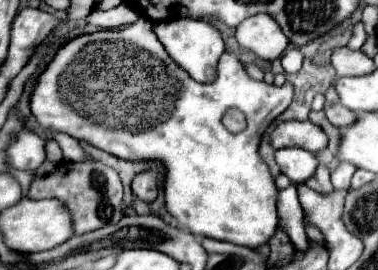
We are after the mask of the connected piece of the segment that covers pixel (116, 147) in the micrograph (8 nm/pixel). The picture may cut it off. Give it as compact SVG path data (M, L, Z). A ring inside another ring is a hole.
M141 17L137 23L127 25L125 29L105 29L105 31L95 31L95 33L85 33L79 37L69 39L67 43L63 43L55 57L49 61L49 65L43 69L43 73L37 77L37 83L31 91L29 97L29 107L31 113L35 115L37 123L43 129L51 129L51 131L63 131L71 137L75 137L77 141L85 141L101 151L107 151L119 159L125 161L157 161L165 167L165 181L163 181L163 195L167 201L167 211L177 219L177 227L185 229L187 233L193 235L203 235L203 237L213 237L219 241L229 241L229 243L237 243L237 245L245 245L245 247L261 247L265 243L269 243L269 239L273 237L273 233L277 231L277 187L273 183L273 177L269 173L267 163L261 159L259 155L259 143L263 133L267 131L267 127L291 105L293 99L293 87L289 83L285 83L283 87L277 85L267 85L263 81L255 81L247 75L247 71L243 69L241 61L233 55L233 53L223 53L221 61L219 61L219 77L215 83L197 83L191 77L187 77L187 73L167 55L165 47L155 39L155 33L151 29L151 21ZM229 109L239 109L241 113L245 113L247 119L247 127L241 133L231 133L223 127L221 119Z

